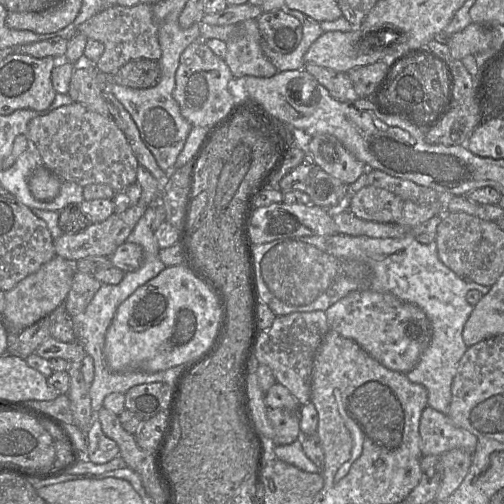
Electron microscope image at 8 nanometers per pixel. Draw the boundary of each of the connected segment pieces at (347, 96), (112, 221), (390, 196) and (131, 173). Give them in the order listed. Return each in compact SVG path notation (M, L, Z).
M314 64L304 65L304 70L325 87L334 99L340 102L359 99L347 72L338 72Z
M142 201L117 213L102 222L90 223L74 234L62 234L54 240L55 253L70 262L77 262L89 256L110 257L123 244L147 207Z
M367 185L349 196L349 211L365 221L399 223L404 202L388 190Z
M73 102L45 116L33 118L28 123L28 133L44 166L61 180L75 182L82 187L89 184L107 184L116 193L137 182L139 163L125 134L111 117L105 117L83 104Z

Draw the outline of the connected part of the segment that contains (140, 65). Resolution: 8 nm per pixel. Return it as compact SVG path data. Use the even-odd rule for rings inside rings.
M137 59L129 61L109 77L111 82L124 87L147 89L159 83L161 69L158 61Z

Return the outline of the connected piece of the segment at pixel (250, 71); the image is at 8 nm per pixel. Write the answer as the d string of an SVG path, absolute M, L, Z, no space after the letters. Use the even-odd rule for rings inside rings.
M248 19L236 25L237 35L225 42L227 49L225 62L233 77L270 78L276 75L279 71L262 51L262 37L257 19Z

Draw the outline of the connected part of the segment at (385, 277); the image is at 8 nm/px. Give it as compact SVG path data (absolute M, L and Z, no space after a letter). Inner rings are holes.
M345 234L288 237L288 238L277 239L269 243L254 244L253 253L254 253L256 280L257 280L260 302L266 303L276 316L287 315L293 312L311 312L316 310L326 311L334 303L336 303L337 301L339 301L340 299L342 299L347 294L353 291L373 291L373 292L392 294L393 296L405 302L414 304L420 309L422 309L432 325L432 338L428 347L422 353L417 365L408 373L406 373L406 375L411 382L421 384L426 388L428 394L427 406L443 414L448 413L451 397L452 397L452 393L451 393L452 382L457 370L458 363L460 362L462 356L464 355L464 353L468 348L463 341L462 330L465 322L467 321L469 315L473 310L473 306L467 302L466 294L470 290L478 290L479 292L481 292L483 296L483 291L488 292L490 287L483 286L475 282L467 281L463 278L460 278L449 268L447 268L438 258L437 245L435 240L427 244L422 244L418 242L417 239L413 236L408 236L404 238L377 238L377 239L369 238L366 236L349 236Z

